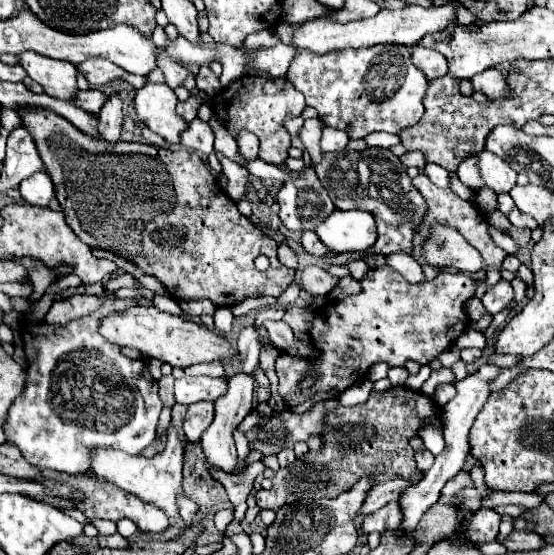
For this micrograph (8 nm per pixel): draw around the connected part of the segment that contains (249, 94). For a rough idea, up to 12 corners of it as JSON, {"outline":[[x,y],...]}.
{"outline":[[244,75],[214,97],[226,129],[260,139],[260,159],[288,159],[284,119],[304,95],[284,77]]}

